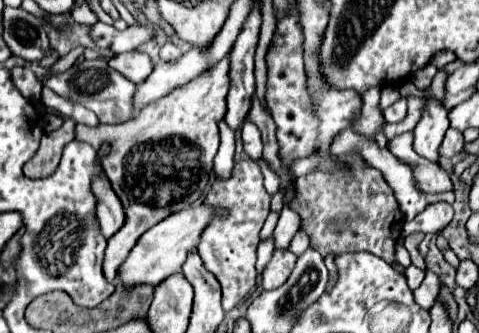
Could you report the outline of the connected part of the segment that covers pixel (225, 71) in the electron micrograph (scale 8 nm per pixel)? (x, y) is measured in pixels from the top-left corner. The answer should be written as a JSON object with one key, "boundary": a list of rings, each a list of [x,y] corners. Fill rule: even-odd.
{"boundary":[[[230,53],[212,71],[204,71],[192,83],[184,83],[184,87],[176,87],[164,99],[156,99],[156,103],[144,107],[138,119],[134,117],[120,125],[98,125],[94,129],[76,125],[76,141],[92,145],[94,151],[100,151],[104,143],[110,145],[110,153],[102,159],[102,169],[126,211],[124,227],[108,239],[104,257],[104,277],[108,283],[116,281],[120,263],[124,263],[124,257],[128,257],[128,251],[132,251],[144,231],[170,213],[186,209],[206,191],[212,159],[220,145],[218,123],[224,119],[228,91]]]}

